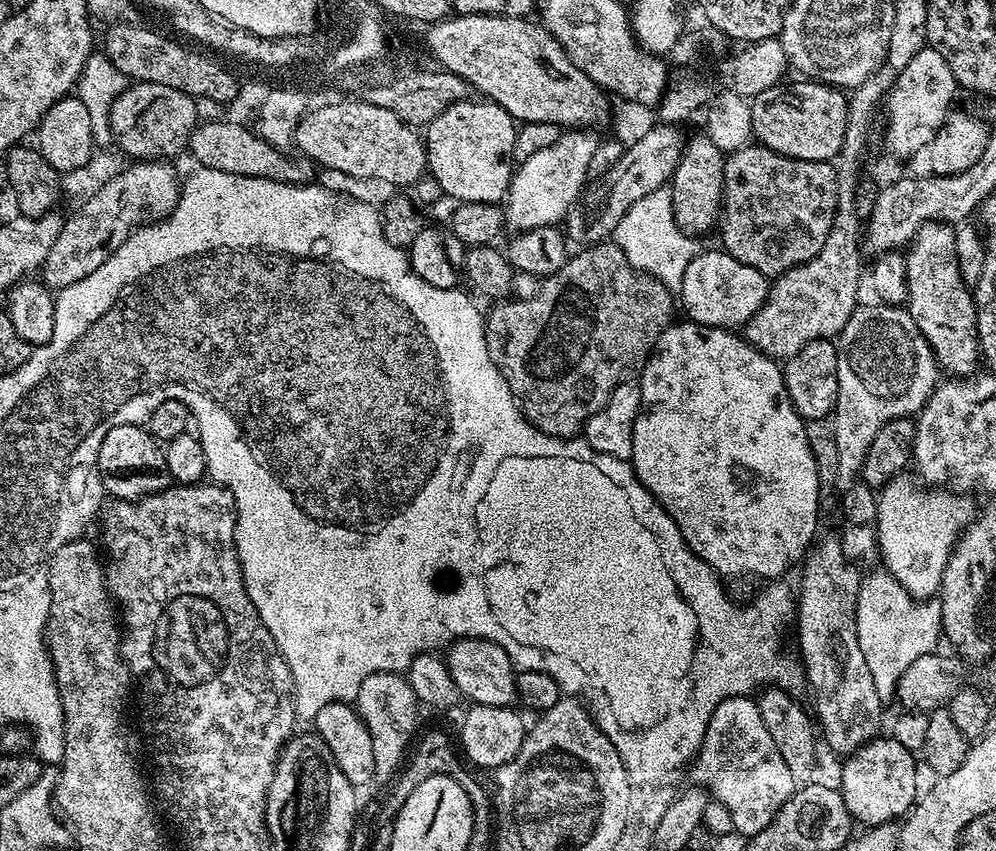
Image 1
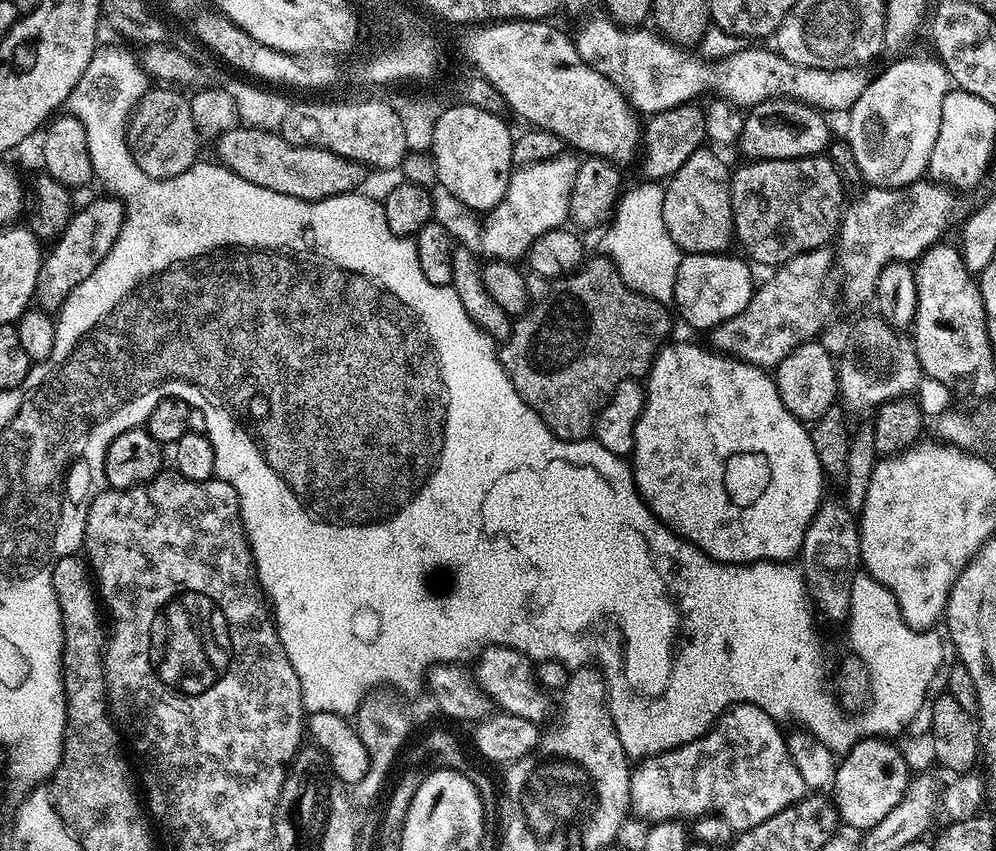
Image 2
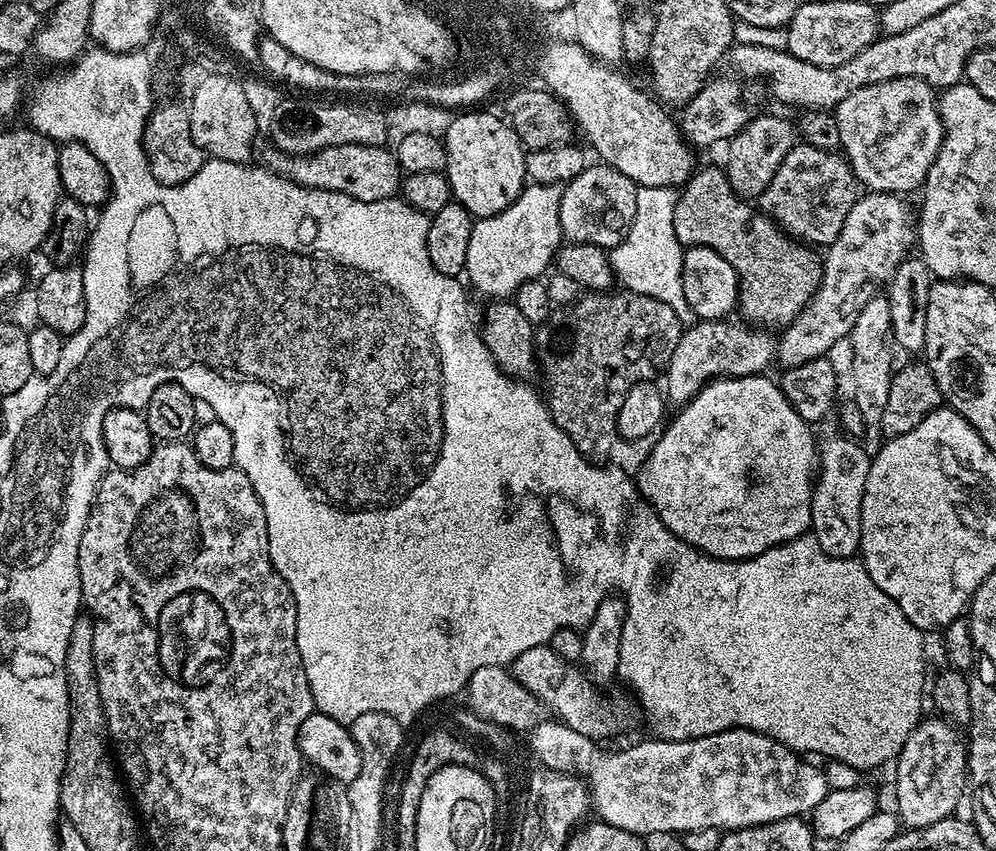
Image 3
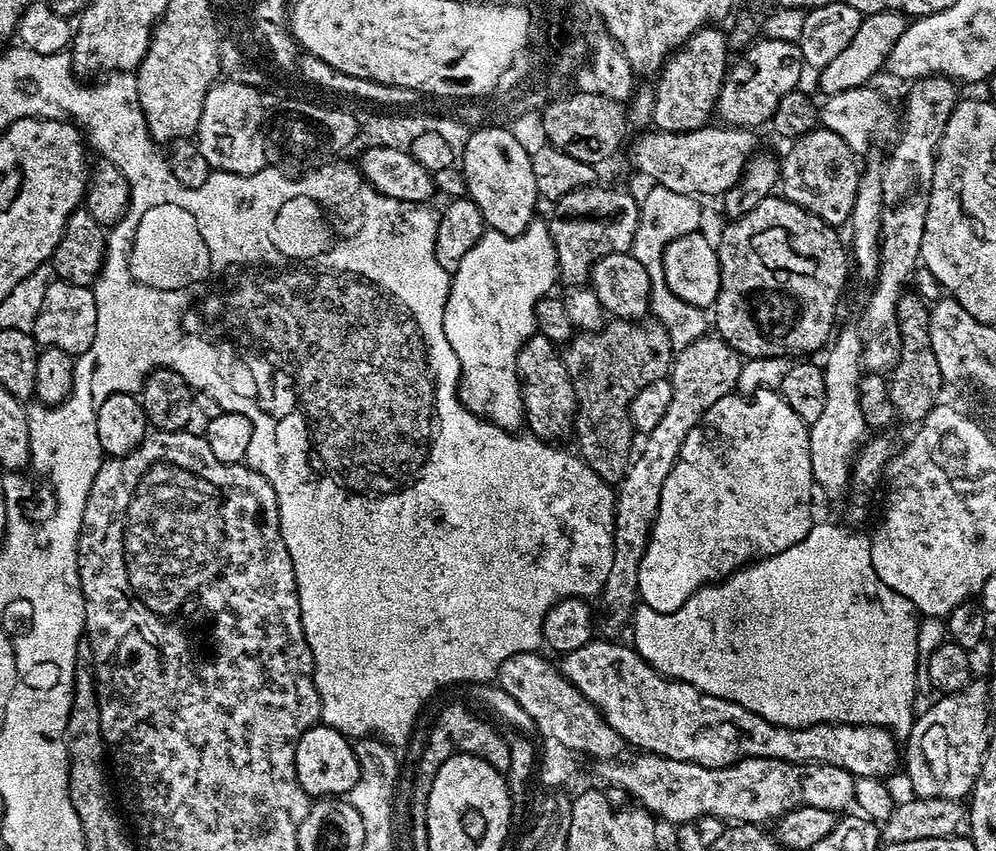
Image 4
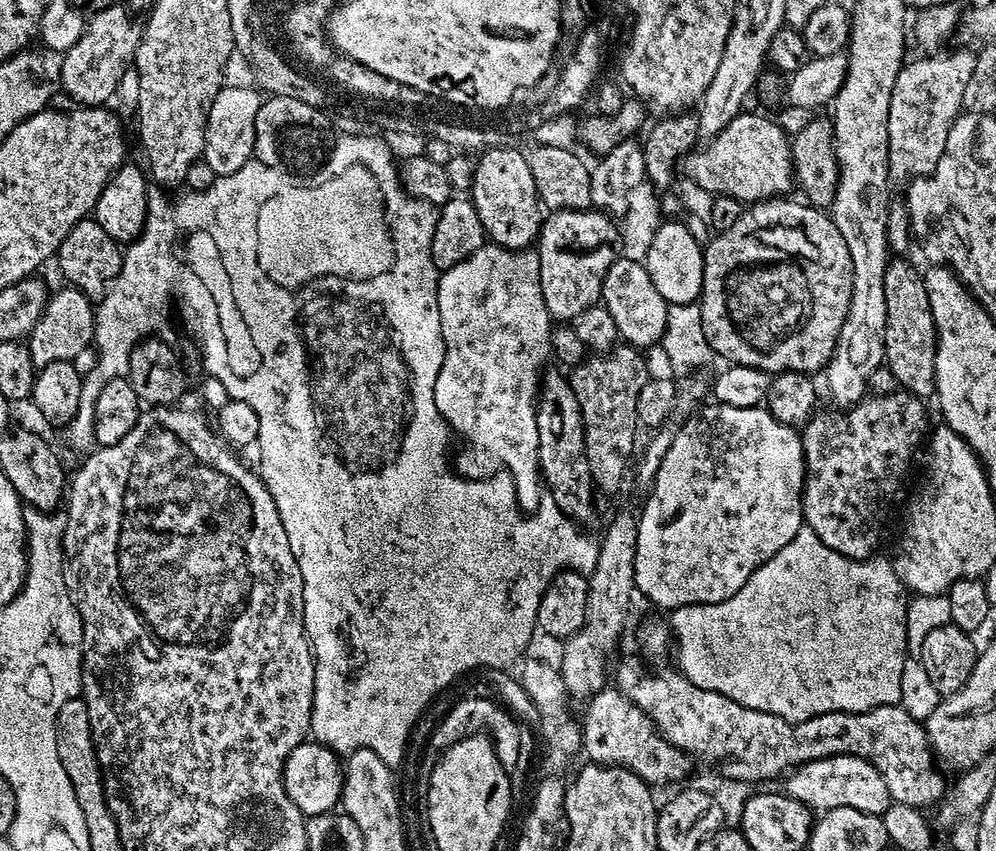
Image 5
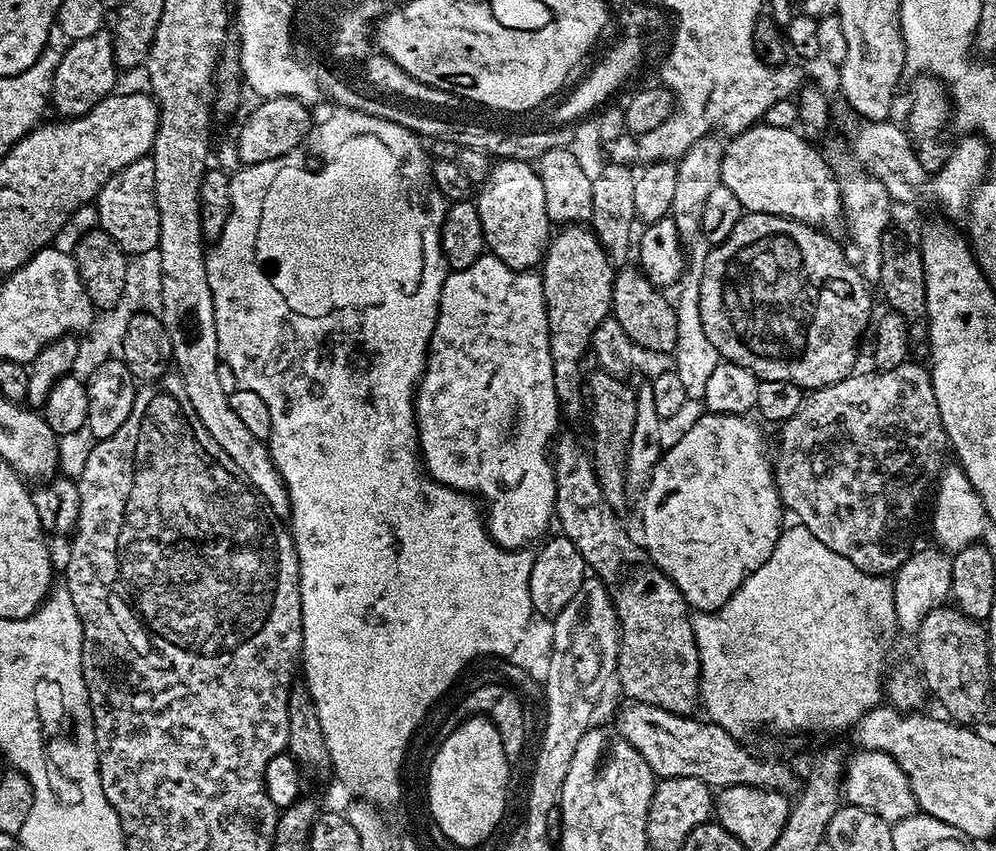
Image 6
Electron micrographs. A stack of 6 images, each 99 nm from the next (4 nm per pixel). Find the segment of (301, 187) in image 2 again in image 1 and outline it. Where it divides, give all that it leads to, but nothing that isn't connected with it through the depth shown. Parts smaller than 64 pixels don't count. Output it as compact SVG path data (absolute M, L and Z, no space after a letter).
M228 118L209 119L207 122L197 123L196 129L188 139L187 151L192 152L199 167L222 170L235 176L277 180L283 184L306 184L313 179L313 161L300 154L287 156L289 154L287 151L275 148L270 142L264 141L251 127L243 128L236 123L240 122L233 122Z

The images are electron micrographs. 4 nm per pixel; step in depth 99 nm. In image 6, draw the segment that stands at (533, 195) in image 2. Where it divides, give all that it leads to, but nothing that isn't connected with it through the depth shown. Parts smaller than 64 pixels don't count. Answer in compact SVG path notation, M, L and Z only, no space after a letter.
M485 254L478 258L478 262L474 262L474 266L470 266L461 272L449 271L444 277L444 285L440 291L440 313L436 319L436 329L432 335L432 343L428 350L428 363L424 366L424 375L421 376L419 385L416 389L416 431L420 438L420 454L422 457L422 467L431 476L432 479L437 480L438 483L444 484L447 488L455 488L457 492L466 492L473 497L479 498L486 505L486 523L488 525L488 533L492 535L492 541L496 544L501 544L504 548L511 548L513 550L524 550L532 544L544 531L548 528L548 523L551 525L554 520L554 513L556 510L556 483L554 482L554 474L552 473L552 461L549 456L550 445L553 443L554 437L557 435L558 429L561 427L562 413L560 411L560 401L556 398L556 391L554 390L554 370L552 369L552 347L550 346L550 334L548 333L547 324L547 310L544 305L543 282L541 277L532 270L517 270L506 266L506 262L502 262L498 257Z

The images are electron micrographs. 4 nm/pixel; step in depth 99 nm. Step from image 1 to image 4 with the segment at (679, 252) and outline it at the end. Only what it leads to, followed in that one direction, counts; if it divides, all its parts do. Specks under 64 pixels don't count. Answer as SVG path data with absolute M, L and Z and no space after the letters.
M655 187L646 195L644 201L639 203L637 214L637 232L634 234L630 253L646 268L649 274L651 292L648 295L648 306L651 315L666 330L673 349L679 350L690 346L690 342L698 342L710 328L710 316L703 308L690 306L690 302L682 302L664 281L662 270L662 254L666 246L674 238L685 236L687 232L695 232L700 225L701 201L695 196L674 194L674 190Z

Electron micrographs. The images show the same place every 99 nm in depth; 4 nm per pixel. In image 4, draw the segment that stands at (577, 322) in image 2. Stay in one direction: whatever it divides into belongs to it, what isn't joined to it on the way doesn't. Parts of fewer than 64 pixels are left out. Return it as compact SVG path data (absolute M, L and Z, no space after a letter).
M612 318L596 332L573 335L562 355L576 395L574 441L580 447L578 455L607 484L619 485L634 456L630 402L642 386L665 379L672 367L674 349L666 330L655 318Z

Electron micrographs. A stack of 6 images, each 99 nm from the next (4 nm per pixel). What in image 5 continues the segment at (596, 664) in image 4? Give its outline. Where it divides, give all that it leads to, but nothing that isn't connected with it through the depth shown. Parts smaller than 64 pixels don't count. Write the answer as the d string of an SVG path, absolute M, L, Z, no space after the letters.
M639 655L628 656L616 668L615 687L631 702L637 704L654 722L654 726L674 746L691 754L693 757L705 756L708 760L721 760L724 763L724 776L728 780L745 780L756 784L759 780L772 780L775 776L797 769L802 764L809 764L831 756L857 756L870 762L882 774L888 787L888 795L897 804L911 808L927 809L939 804L946 791L944 776L935 768L932 745L928 742L928 733L921 721L915 720L899 704L878 706L865 712L831 712L818 714L809 720L795 722L775 716L762 710L754 710L734 702L717 692L702 690L685 678L683 672L644 672L645 661Z

